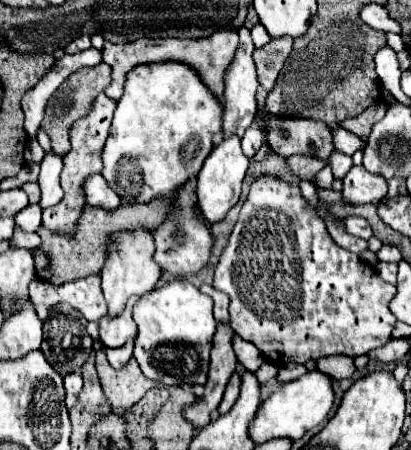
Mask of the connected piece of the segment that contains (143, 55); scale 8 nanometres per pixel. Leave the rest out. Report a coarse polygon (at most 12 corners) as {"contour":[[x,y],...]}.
{"contour":[[237,31],[205,39],[105,41],[111,67],[105,95],[119,99],[125,75],[177,59],[223,95],[223,77],[239,45]]}

